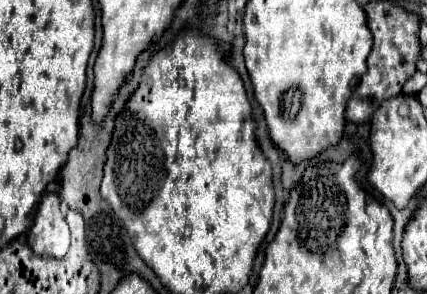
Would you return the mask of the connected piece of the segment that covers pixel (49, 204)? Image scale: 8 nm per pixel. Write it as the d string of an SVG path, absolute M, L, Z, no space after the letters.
M52 191L42 195L34 225L28 233L28 245L36 255L62 259L68 253L70 229L60 211L60 199Z

